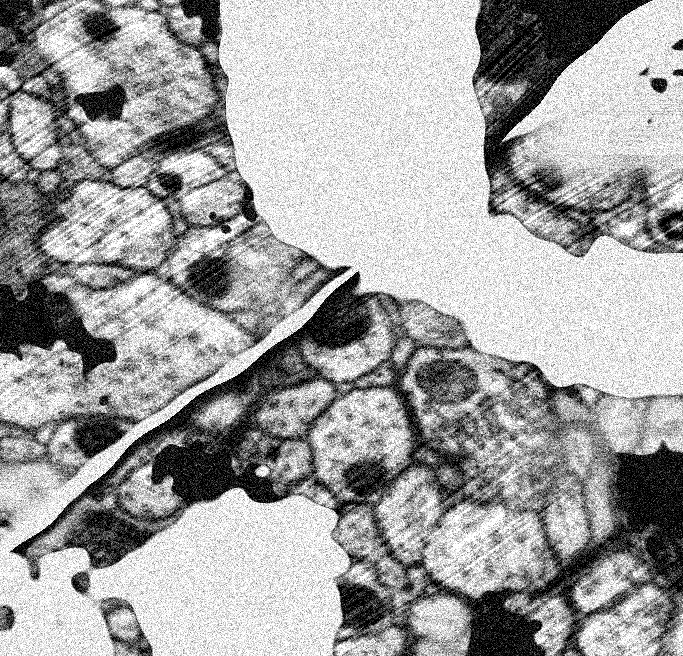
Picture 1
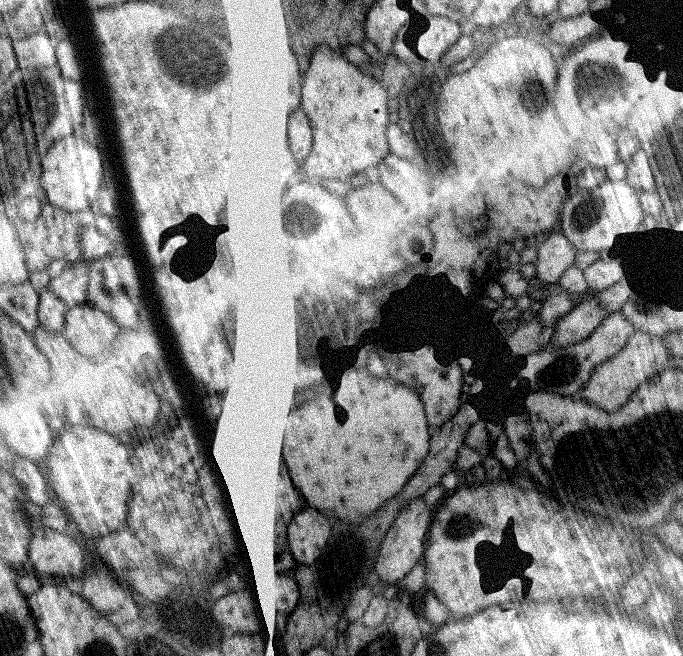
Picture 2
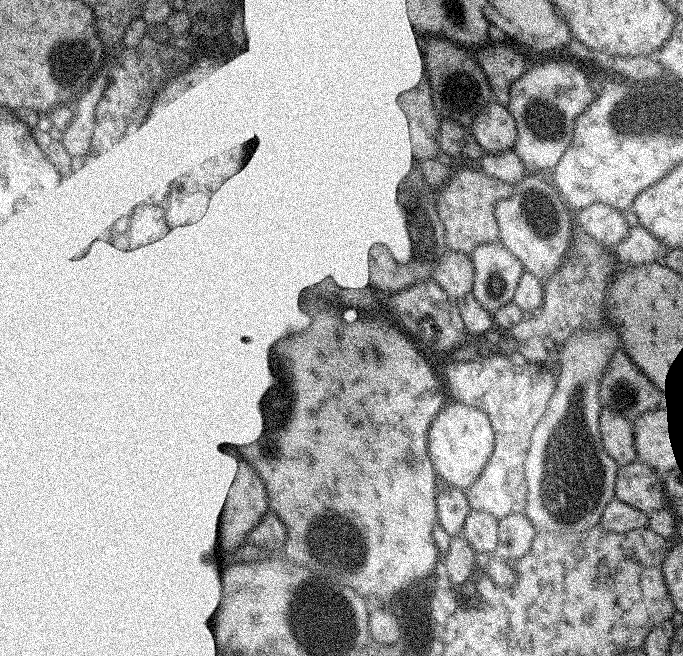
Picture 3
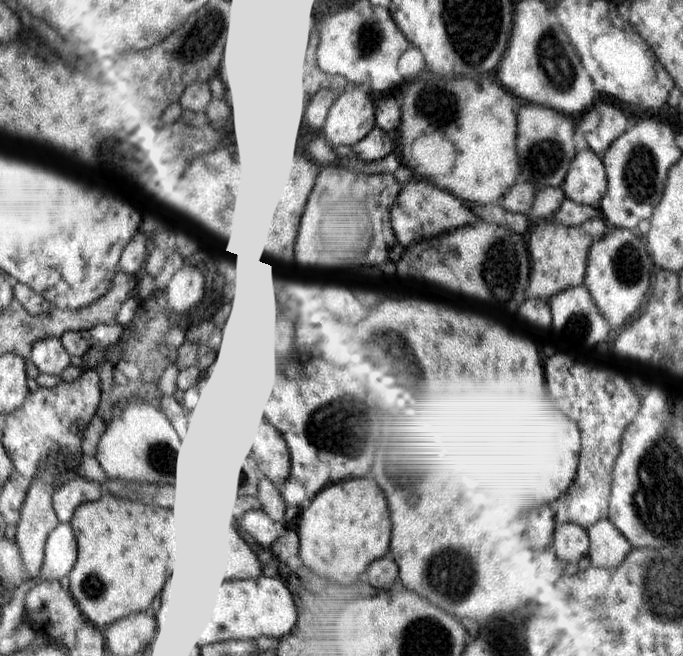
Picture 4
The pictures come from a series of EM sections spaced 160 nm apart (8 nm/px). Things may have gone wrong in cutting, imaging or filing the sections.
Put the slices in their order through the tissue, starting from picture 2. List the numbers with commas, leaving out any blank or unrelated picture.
2, 1, 3, 4

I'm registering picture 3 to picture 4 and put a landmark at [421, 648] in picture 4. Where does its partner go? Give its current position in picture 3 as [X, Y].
[318, 603]

